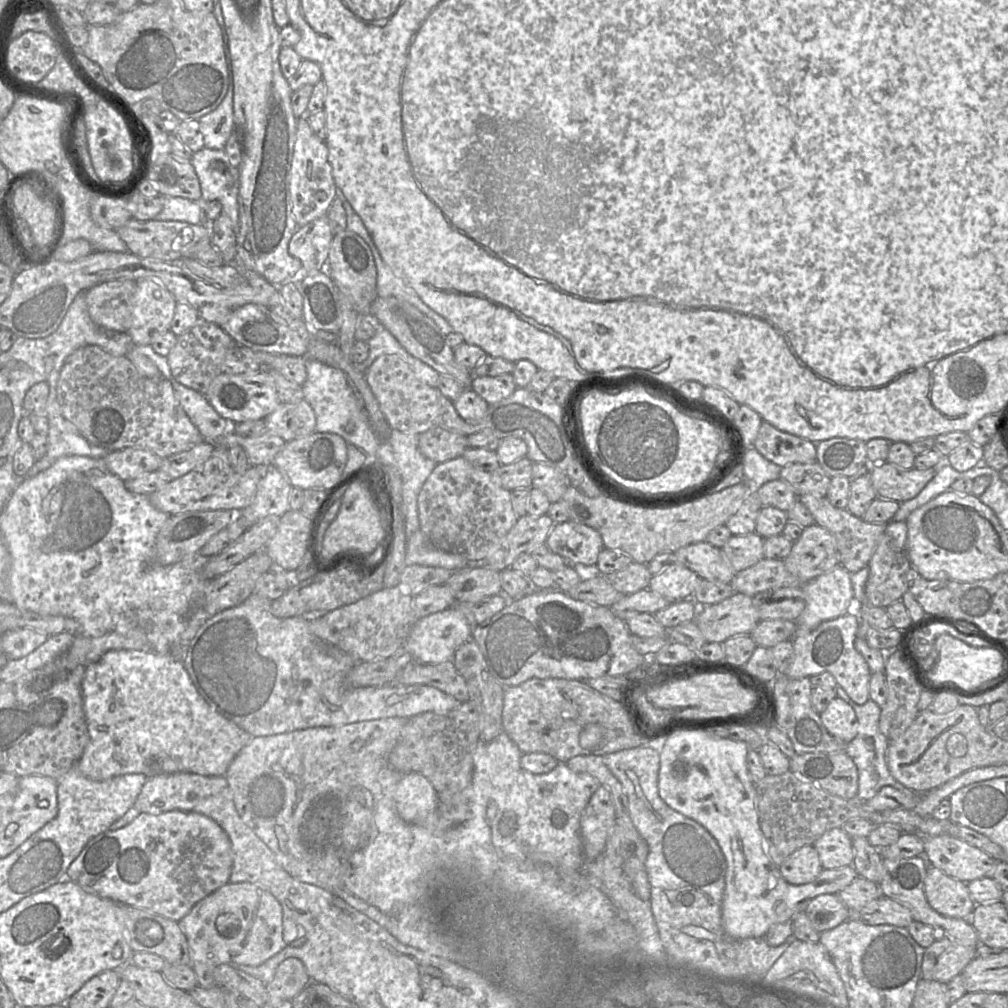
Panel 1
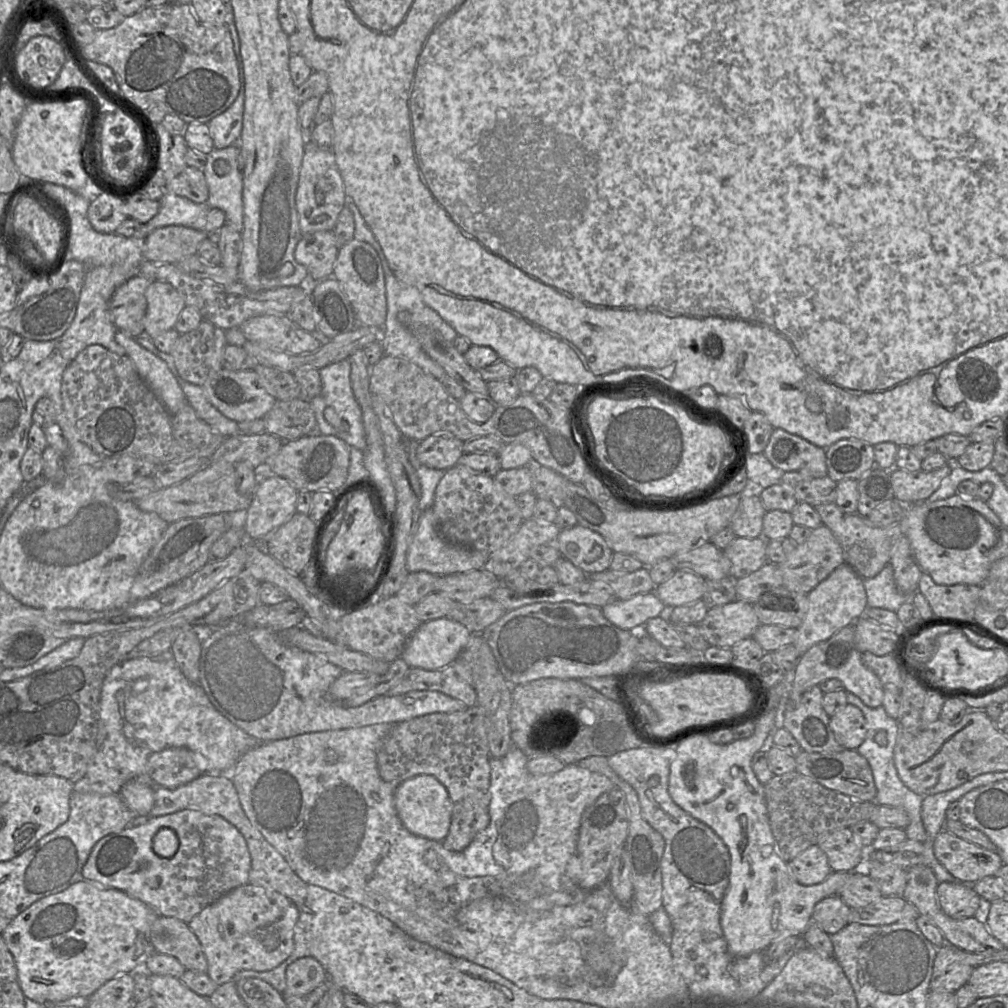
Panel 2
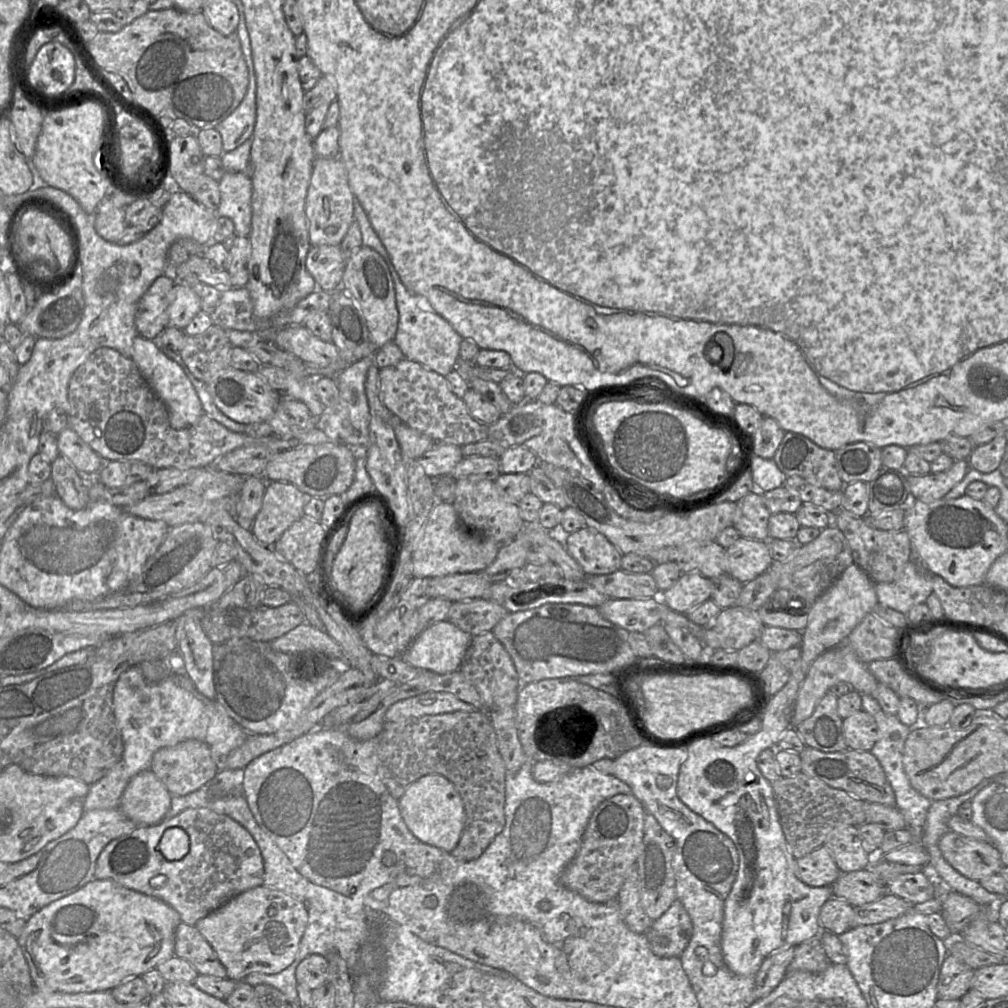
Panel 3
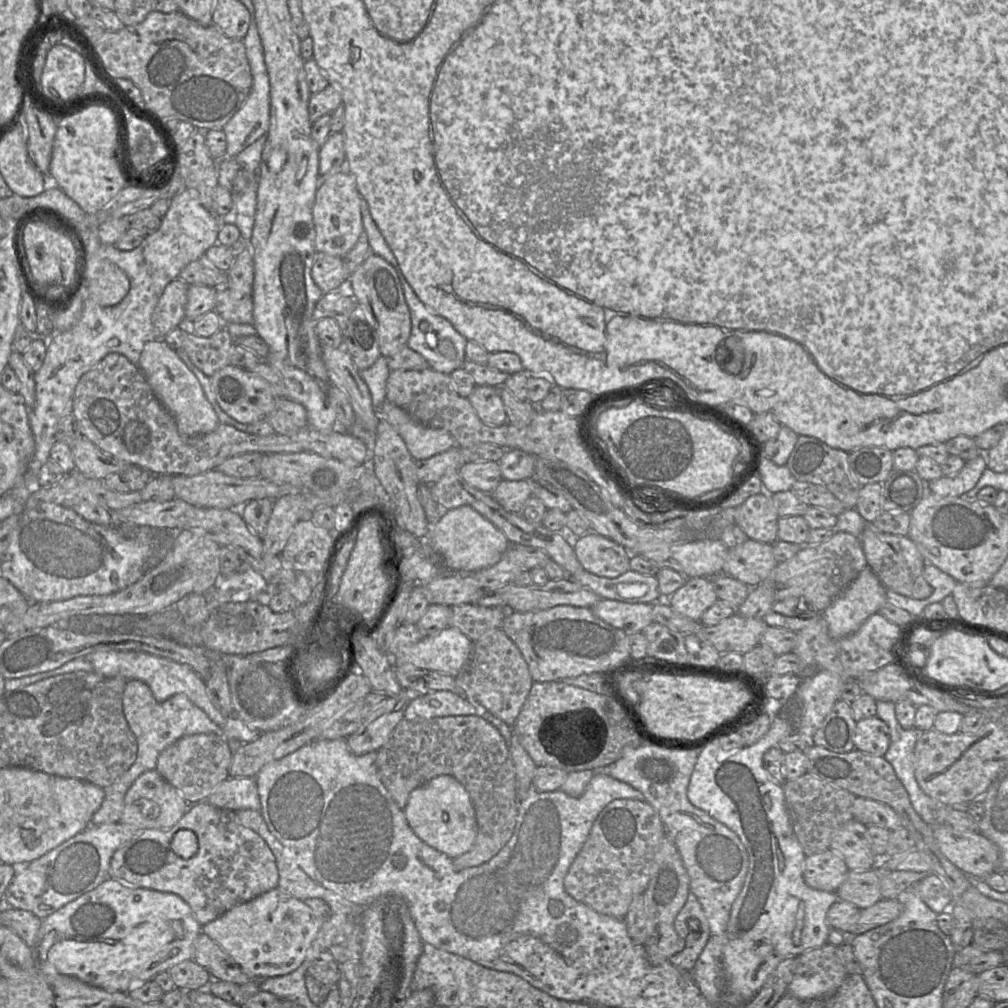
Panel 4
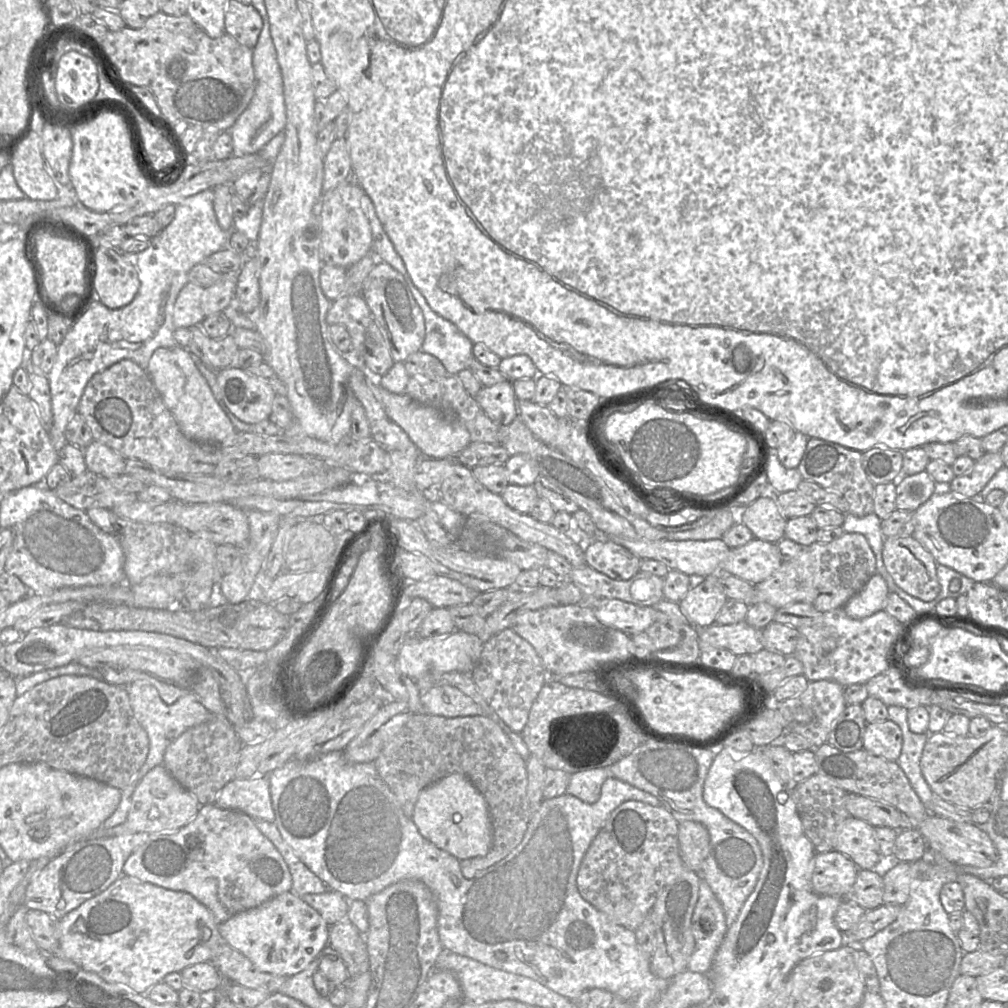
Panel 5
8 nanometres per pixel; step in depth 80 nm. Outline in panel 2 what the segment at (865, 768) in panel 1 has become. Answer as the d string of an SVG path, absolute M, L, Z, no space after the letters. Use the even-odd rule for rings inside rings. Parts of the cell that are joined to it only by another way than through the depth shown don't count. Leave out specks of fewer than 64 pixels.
M846 692L846 697L849 704L861 710L866 721L866 739L856 751L867 759L871 767L877 789L874 802L880 805L903 809L910 819L908 826L905 828L907 838L924 843L927 841L927 834L921 818L921 806L924 797L911 791L902 782L894 763L894 747L901 731L898 721L891 718L882 706L870 708L851 692Z

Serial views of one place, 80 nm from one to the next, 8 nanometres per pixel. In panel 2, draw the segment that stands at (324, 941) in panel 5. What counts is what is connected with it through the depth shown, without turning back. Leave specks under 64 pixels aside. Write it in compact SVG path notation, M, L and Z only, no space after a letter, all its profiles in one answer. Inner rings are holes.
M246 884L204 908L189 923L205 954L206 974L217 985L228 983L243 970L268 971L282 964L294 949L294 927L299 918L296 905L283 894L260 885Z

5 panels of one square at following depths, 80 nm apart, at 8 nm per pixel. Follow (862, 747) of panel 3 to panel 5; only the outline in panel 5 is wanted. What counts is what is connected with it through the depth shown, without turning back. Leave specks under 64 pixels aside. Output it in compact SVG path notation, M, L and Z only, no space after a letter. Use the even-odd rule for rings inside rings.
M889 719L867 724L863 749L878 757L896 761L902 749L900 727Z

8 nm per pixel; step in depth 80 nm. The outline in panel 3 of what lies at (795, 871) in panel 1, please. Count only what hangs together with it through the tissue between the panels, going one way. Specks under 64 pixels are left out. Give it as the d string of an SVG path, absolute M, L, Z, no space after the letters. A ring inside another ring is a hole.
M824 846L797 859L796 862L798 877L808 886L832 886L842 874Z

